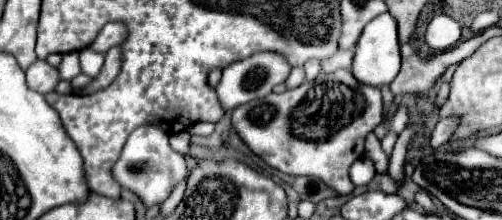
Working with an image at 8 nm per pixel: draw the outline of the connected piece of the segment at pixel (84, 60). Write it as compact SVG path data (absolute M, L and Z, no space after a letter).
M83 49L79 51L79 61L81 73L95 77L101 71L101 65L104 63L105 56L101 53L95 53L91 49Z

